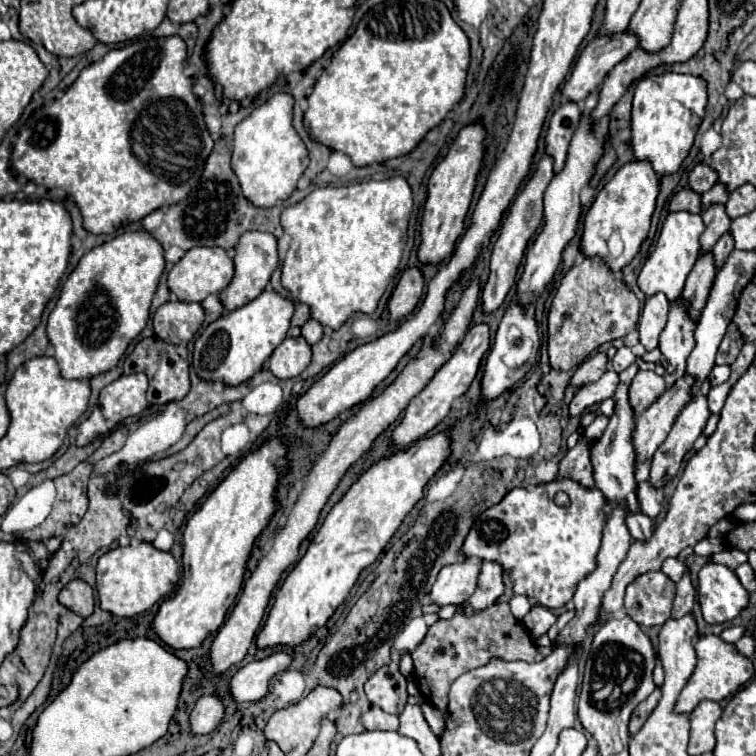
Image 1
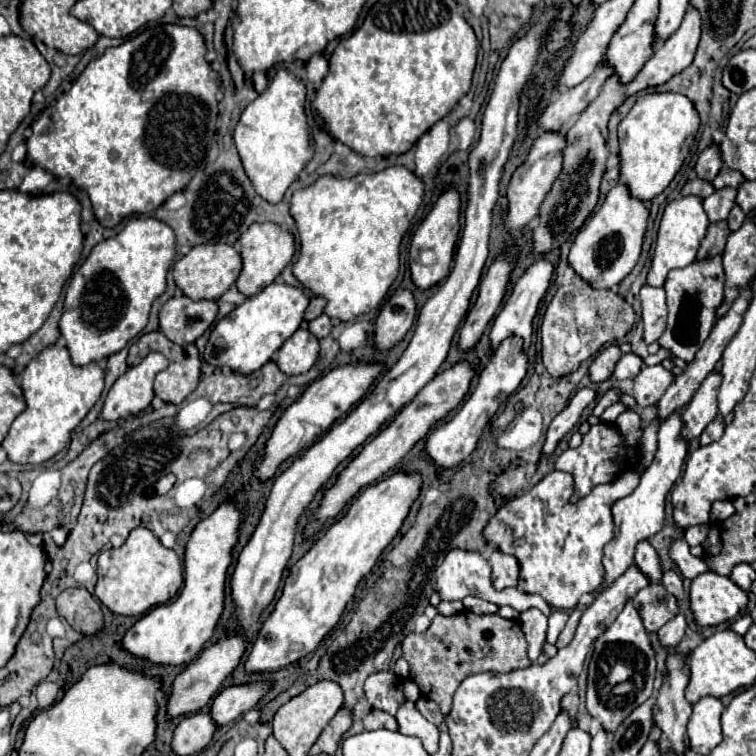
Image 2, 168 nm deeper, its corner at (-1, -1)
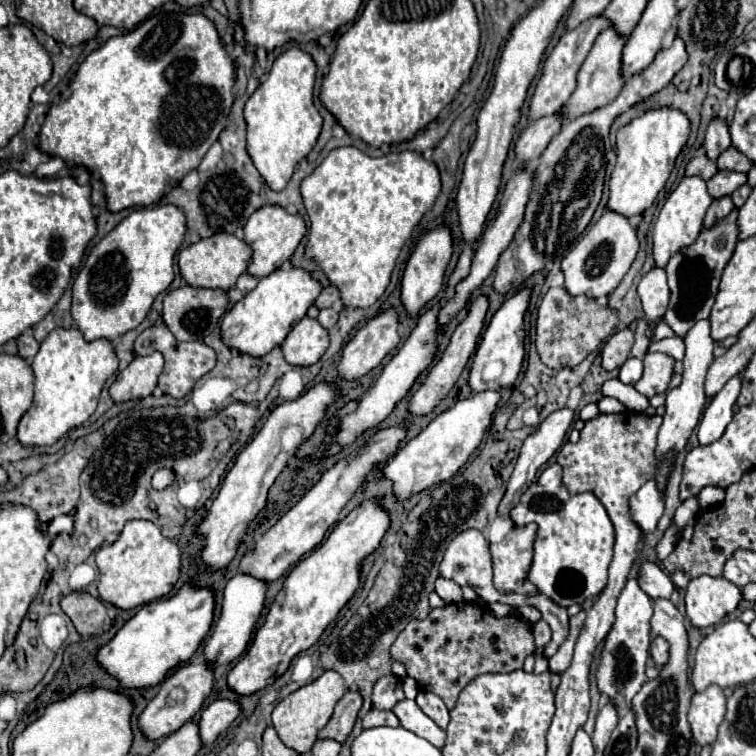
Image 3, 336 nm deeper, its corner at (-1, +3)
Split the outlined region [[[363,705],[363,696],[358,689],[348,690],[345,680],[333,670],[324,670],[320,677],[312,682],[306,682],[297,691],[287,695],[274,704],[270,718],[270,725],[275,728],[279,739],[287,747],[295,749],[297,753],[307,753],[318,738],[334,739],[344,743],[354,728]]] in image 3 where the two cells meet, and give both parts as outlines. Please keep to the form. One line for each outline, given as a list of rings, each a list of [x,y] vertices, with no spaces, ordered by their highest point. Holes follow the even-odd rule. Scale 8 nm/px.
[[[324,670],[320,677],[312,682],[306,682],[297,691],[287,695],[274,704],[270,718],[270,725],[275,728],[279,739],[287,747],[295,749],[297,753],[307,753],[318,739],[318,733],[327,725],[335,708],[335,704],[348,691],[345,680],[333,670]]]
[[[358,689],[348,690],[335,704],[331,719],[318,733],[320,739],[334,739],[338,743],[344,743],[349,733],[354,728],[363,705],[363,696]]]

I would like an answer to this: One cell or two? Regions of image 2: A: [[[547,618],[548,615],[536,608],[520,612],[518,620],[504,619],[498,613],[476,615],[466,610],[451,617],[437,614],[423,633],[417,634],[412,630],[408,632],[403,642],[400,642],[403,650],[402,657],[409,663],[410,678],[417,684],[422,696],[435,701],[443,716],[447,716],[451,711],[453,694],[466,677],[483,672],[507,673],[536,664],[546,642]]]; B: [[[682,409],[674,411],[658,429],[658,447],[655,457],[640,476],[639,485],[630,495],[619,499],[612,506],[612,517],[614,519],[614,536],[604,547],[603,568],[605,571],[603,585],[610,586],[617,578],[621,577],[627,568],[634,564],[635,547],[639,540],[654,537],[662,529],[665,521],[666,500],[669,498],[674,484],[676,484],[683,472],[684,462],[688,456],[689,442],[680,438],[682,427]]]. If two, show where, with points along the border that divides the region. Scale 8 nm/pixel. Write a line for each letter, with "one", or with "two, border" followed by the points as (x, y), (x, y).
A: two, border (518, 620), (518, 625), (527, 643), (527, 656), (532, 663)
B: one

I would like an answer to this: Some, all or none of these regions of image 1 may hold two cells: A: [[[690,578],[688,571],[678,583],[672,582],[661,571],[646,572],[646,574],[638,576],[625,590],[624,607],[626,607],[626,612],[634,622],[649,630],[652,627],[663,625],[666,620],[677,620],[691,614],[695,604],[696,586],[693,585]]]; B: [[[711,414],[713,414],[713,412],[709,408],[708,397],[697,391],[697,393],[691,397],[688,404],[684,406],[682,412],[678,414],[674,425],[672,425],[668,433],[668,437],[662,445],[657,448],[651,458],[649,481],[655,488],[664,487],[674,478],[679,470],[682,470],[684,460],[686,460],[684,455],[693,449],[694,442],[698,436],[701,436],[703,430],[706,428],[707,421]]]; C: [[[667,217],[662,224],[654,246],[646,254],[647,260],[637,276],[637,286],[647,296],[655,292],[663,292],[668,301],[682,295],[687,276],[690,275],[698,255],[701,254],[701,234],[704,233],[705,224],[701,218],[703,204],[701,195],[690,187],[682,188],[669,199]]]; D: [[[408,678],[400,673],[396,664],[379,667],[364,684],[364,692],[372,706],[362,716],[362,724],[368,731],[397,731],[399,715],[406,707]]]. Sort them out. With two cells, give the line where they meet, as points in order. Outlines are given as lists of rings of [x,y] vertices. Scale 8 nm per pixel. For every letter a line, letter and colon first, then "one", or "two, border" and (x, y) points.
A: two, border (676, 583), (669, 614), (670, 618)
B: one
C: two, border (668, 211), (685, 209), (700, 214)
D: two, border (372, 705), (377, 705), (385, 711), (398, 716)

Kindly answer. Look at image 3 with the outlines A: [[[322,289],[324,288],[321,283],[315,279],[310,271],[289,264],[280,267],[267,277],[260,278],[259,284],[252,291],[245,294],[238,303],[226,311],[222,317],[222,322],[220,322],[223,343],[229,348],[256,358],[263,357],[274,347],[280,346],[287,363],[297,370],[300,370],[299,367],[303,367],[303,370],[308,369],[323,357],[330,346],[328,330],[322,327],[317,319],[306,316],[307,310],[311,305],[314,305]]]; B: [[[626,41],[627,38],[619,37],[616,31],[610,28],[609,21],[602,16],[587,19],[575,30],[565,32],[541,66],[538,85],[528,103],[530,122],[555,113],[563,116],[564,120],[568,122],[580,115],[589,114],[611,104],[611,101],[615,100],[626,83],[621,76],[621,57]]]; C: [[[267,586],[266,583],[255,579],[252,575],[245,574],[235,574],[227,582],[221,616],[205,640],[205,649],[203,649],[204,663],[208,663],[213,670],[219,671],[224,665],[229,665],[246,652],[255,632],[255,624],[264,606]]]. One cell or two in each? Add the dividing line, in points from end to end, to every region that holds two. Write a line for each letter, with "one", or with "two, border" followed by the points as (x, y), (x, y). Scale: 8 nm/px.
A: two, border (306, 316), (286, 334), (280, 346)
B: two, border (609, 28), (605, 28), (592, 42), (575, 74), (576, 85), (558, 112)
C: one

